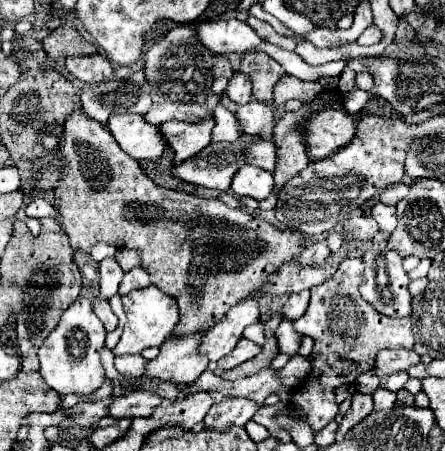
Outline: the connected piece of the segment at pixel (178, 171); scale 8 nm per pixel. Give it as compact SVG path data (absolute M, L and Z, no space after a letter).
M240 137L236 143L210 143L204 147L196 157L190 157L188 161L182 161L180 165L172 165L170 171L174 177L184 179L194 185L202 185L208 189L218 189L218 191L228 191L234 173L246 165L244 153L240 151L248 139L258 139L258 137Z

